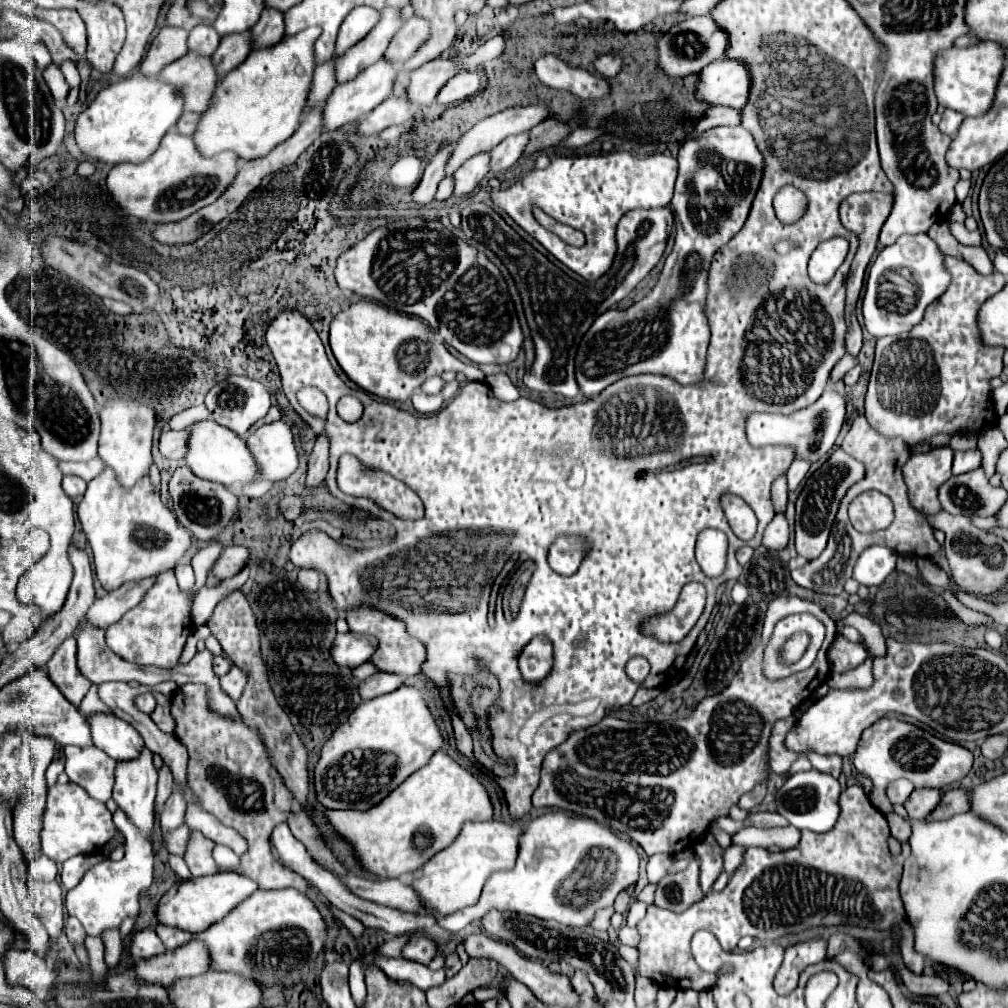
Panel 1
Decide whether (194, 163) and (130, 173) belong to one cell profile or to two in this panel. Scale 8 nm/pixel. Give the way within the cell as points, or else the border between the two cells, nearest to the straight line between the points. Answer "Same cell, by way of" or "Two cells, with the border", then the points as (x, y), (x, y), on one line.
Same cell, by way of (160, 177)

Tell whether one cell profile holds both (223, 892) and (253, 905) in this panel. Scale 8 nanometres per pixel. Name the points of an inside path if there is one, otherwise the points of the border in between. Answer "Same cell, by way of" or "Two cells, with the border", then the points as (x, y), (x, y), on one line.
Two cells, with the border (193, 935), (204, 932), (212, 924), (225, 918), (230, 910), (233, 910), (240, 902), (243, 902), (249, 895), (252, 895), (259, 889)

